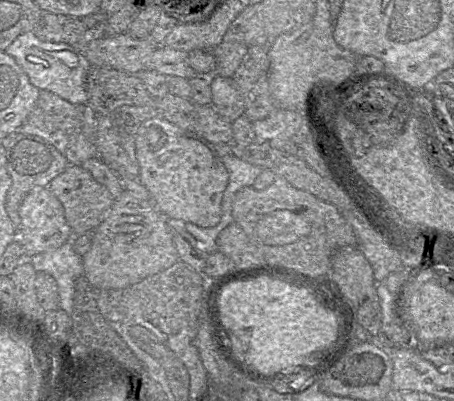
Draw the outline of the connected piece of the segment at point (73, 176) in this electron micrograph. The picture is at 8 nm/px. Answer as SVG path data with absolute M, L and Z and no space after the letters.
M69 165L63 173L49 183L48 188L61 202L66 222L73 231L73 236L93 232L106 218L114 202L109 190L79 165Z

